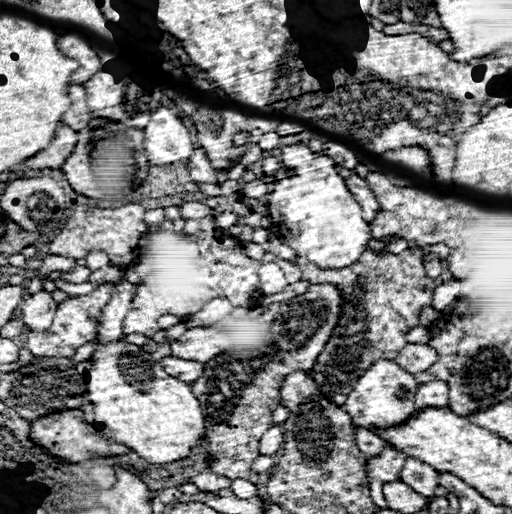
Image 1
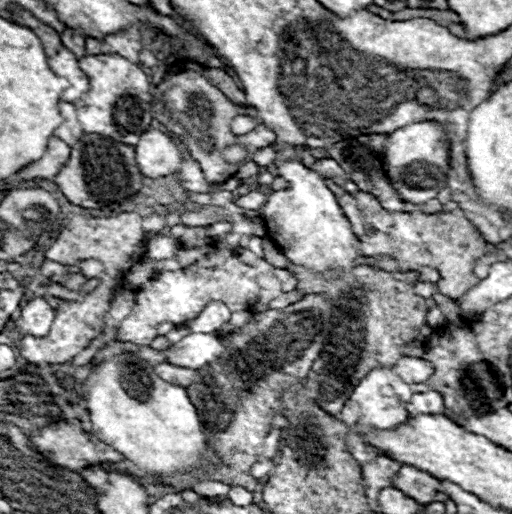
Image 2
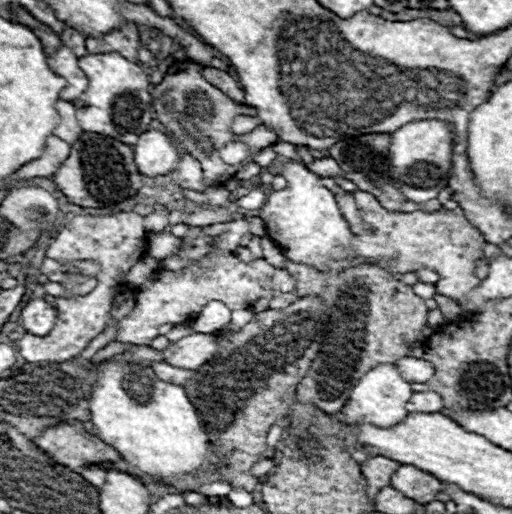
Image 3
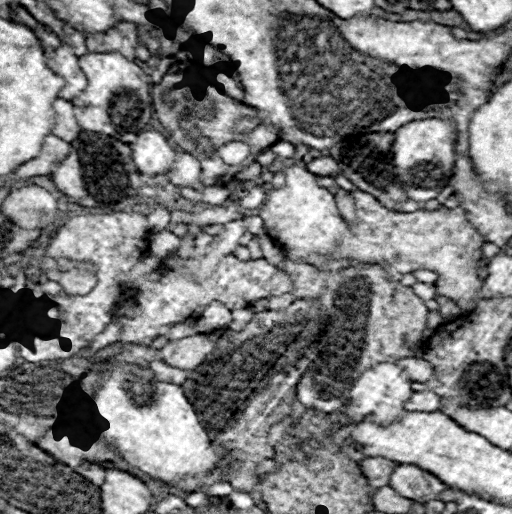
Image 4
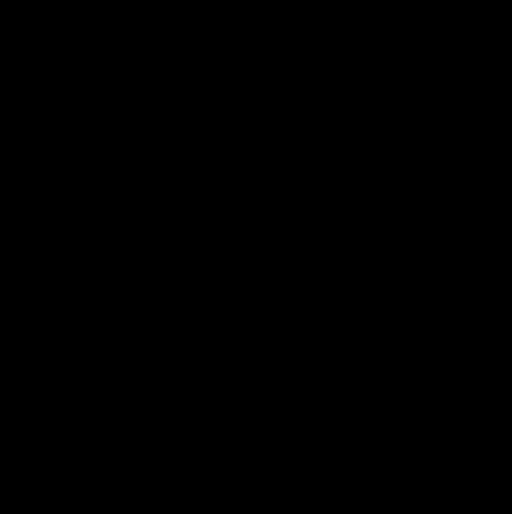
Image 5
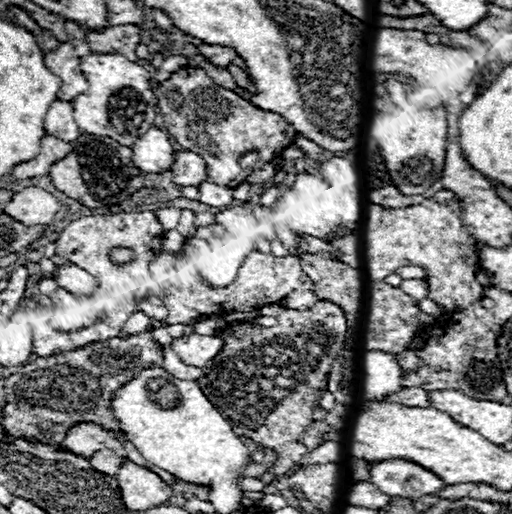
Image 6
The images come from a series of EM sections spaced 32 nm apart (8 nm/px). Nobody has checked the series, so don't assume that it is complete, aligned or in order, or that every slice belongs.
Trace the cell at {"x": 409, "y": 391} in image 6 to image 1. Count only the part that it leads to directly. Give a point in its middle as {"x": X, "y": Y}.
{"x": 435, "y": 394}

